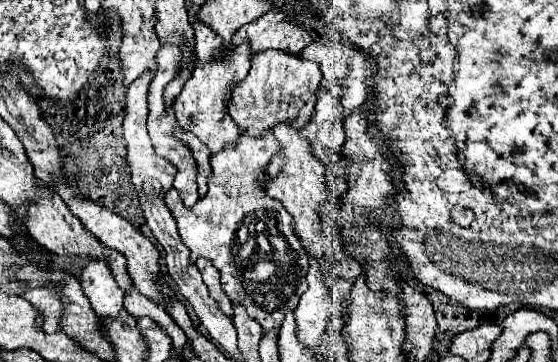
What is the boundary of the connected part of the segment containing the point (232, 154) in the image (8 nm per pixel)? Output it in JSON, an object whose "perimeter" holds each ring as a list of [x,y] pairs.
{"perimeter":[[[272,128],[264,130],[258,138],[246,136],[240,130],[240,136],[232,148],[224,148],[224,152],[220,150],[218,154],[211,156],[212,174],[208,178],[209,190],[192,210],[184,208],[184,202],[176,188],[172,188],[164,196],[164,204],[176,218],[180,238],[190,248],[190,256],[202,256],[212,260],[212,264],[222,274],[222,284],[228,298],[246,304],[248,316],[258,320],[264,330],[280,328],[286,310],[298,306],[300,296],[306,292],[306,272],[308,272],[308,252],[296,240],[292,228],[292,216],[288,216],[288,210],[284,210],[284,206],[276,198],[270,198],[266,190],[260,188],[260,174],[278,154],[280,154],[280,142],[276,140]]]}

